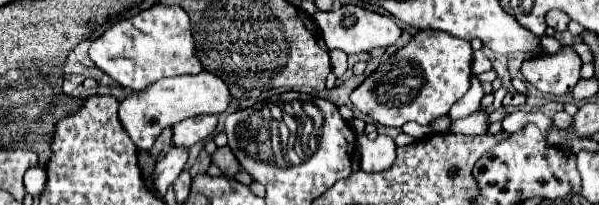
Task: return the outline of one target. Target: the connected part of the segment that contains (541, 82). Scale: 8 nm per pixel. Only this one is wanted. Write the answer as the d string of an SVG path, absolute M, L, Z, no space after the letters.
M564 46L564 50L558 54L526 60L522 64L522 74L540 92L552 96L566 96L580 80L580 68L580 56L570 46Z

